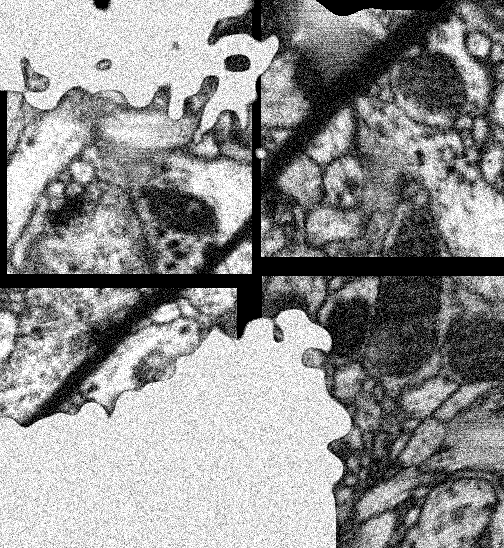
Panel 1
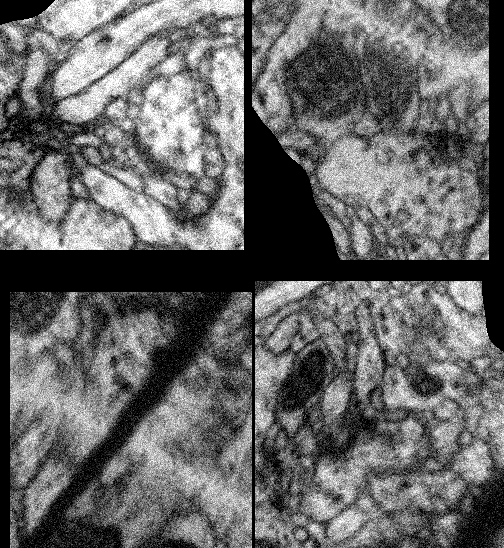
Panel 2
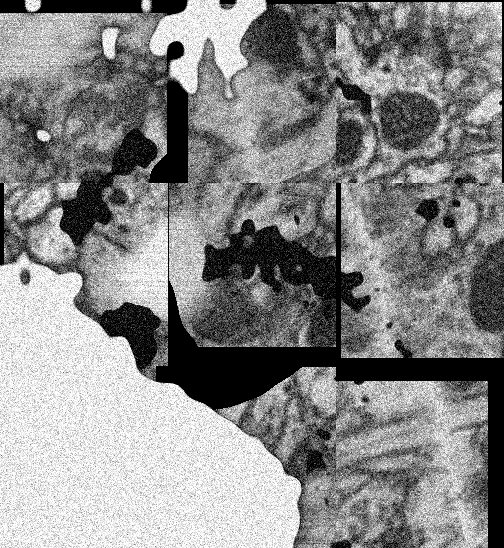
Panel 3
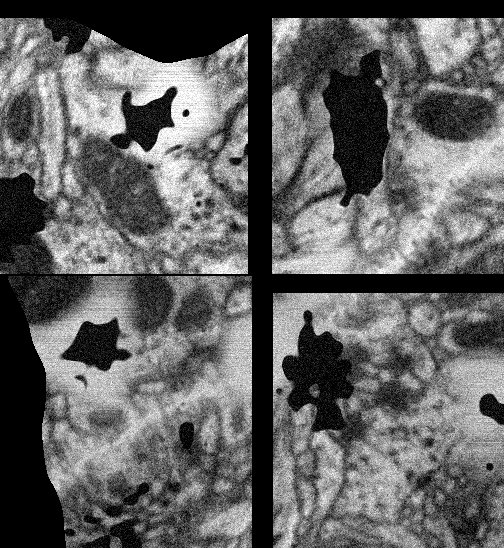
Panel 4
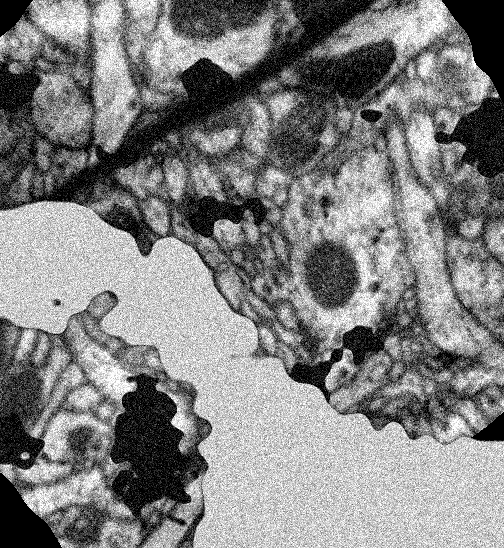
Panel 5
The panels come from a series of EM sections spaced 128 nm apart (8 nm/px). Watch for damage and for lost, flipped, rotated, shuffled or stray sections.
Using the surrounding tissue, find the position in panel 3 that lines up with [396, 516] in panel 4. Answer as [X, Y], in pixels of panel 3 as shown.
[344, 483]

